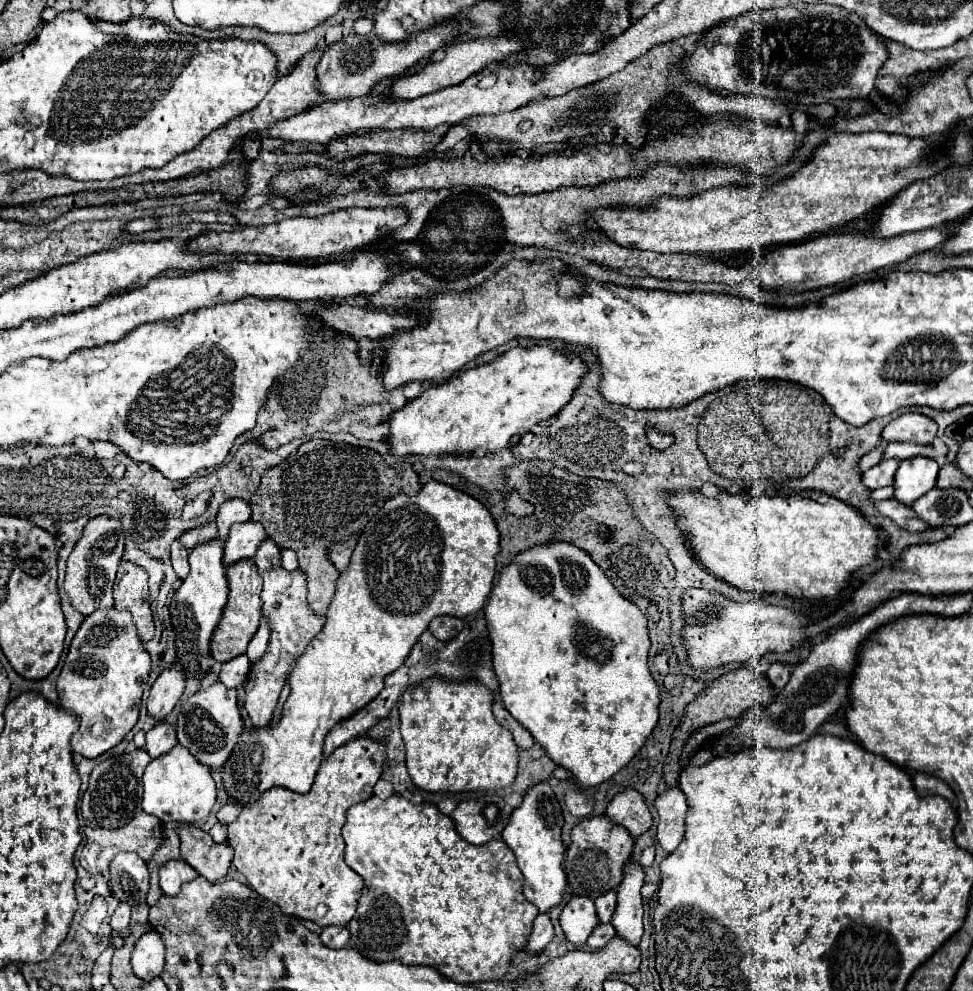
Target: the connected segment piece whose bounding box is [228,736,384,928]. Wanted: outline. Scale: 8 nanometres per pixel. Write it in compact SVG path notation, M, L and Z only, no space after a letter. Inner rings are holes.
M360 736L342 748L336 748L322 760L316 782L308 794L294 794L284 788L272 788L252 808L244 808L236 822L228 826L228 844L234 850L232 864L246 876L248 886L260 896L274 902L284 914L312 920L318 926L346 926L356 914L356 904L364 888L362 878L344 862L342 826L346 810L372 796L374 784L380 780L384 766L384 746L376 740Z

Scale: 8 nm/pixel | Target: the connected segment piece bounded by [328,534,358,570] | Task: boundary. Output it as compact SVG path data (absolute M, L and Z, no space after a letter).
M352 534L348 540L332 544L328 548L328 556L338 570L346 570L346 566L350 563L350 556L356 548L356 542L358 542L358 534Z

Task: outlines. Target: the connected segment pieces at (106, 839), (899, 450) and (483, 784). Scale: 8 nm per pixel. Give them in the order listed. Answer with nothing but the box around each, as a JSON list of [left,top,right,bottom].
[[80,750,162,874],[884,442,936,460],[400,678,518,792]]

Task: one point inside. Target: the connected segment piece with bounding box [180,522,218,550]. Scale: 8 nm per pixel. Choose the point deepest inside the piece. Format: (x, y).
(206, 532)

